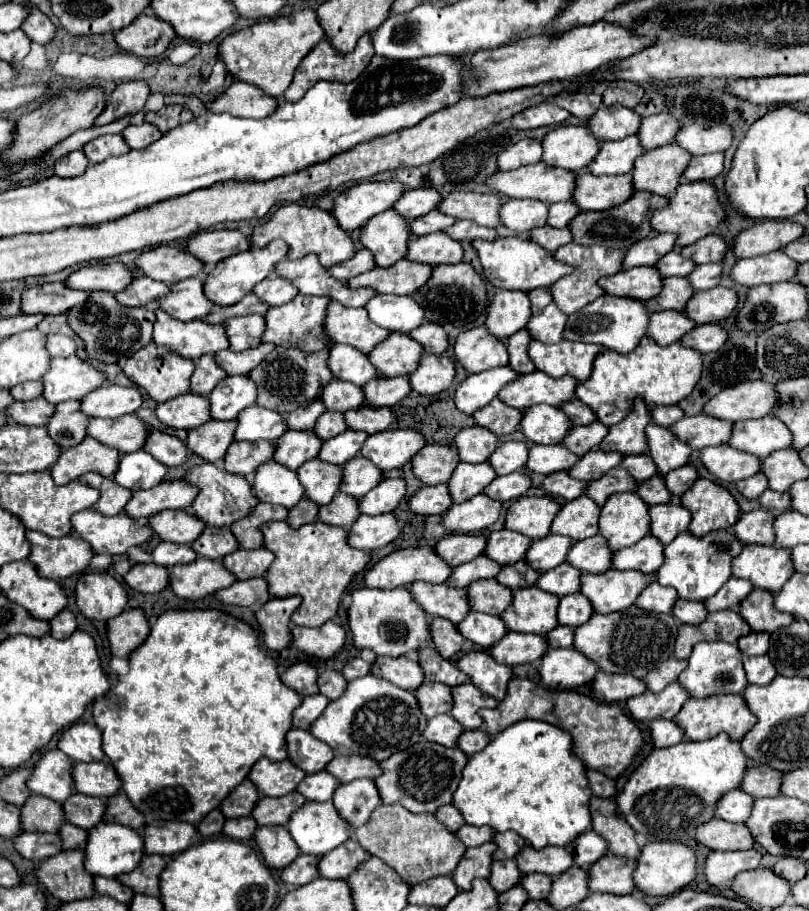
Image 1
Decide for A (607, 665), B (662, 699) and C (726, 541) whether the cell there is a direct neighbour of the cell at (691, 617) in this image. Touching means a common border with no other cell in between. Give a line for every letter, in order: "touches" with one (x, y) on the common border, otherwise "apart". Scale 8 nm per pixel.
A: touches (675, 618)
B: apart
C: touches (691, 600)

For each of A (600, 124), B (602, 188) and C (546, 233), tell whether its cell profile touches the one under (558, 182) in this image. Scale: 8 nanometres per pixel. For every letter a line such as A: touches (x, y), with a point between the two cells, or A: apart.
A: apart
B: touches (574, 186)
C: apart

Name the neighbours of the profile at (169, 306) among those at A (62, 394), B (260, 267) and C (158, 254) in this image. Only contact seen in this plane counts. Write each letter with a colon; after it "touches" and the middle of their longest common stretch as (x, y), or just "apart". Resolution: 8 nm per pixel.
A: apart
B: touches (206, 296)
C: touches (182, 279)

